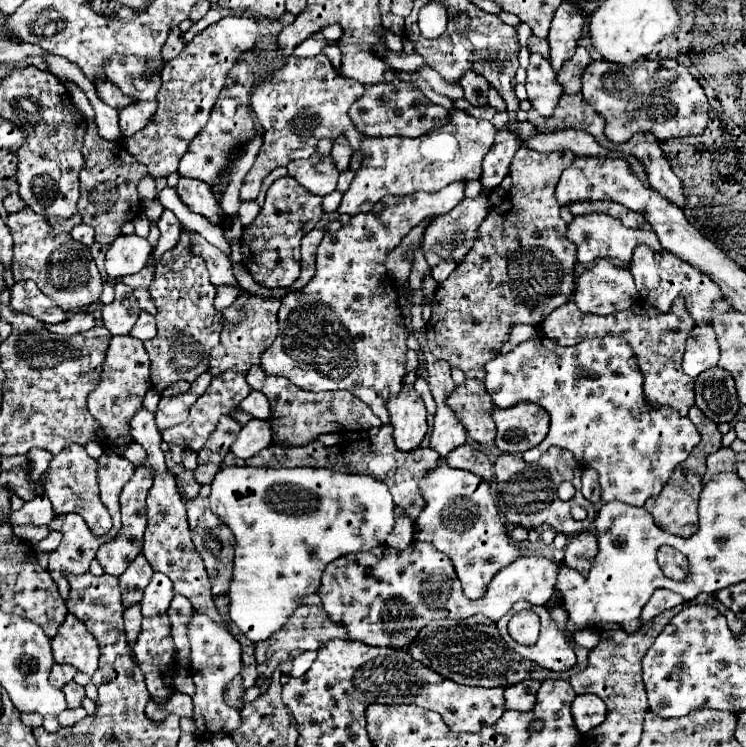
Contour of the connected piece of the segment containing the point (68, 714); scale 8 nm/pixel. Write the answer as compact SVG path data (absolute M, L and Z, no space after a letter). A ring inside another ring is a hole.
M80 707L80 709L66 709L66 711L58 717L58 721L60 721L60 725L62 725L62 727L72 727L74 723L82 721L84 717L86 717L84 707Z

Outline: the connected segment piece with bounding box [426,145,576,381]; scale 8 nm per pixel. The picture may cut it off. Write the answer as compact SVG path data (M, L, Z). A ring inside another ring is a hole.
M522 145L510 163L510 177L516 181L516 185L498 205L490 207L486 219L478 227L478 237L472 249L434 293L432 317L426 325L428 349L436 359L446 361L450 367L462 369L468 379L472 377L484 381L484 365L500 353L500 347L508 339L514 325L540 325L554 309L562 307L572 297L576 245L566 235L568 225L560 217L560 205L554 197L554 187L562 171L572 165L574 159L574 153L568 151L538 153Z

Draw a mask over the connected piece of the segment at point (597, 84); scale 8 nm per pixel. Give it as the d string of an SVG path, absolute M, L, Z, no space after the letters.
M676 59L636 61L632 67L592 61L580 77L584 99L606 117L606 135L614 143L628 141L634 133L652 133L660 143L702 135L708 125L708 97L698 79Z

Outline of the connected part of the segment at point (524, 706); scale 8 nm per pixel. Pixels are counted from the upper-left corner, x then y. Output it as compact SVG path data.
M522 681L516 685L510 685L504 691L504 699L506 699L506 709L516 709L516 711L528 711L532 709L534 701L536 701L536 691L538 691L538 681Z

